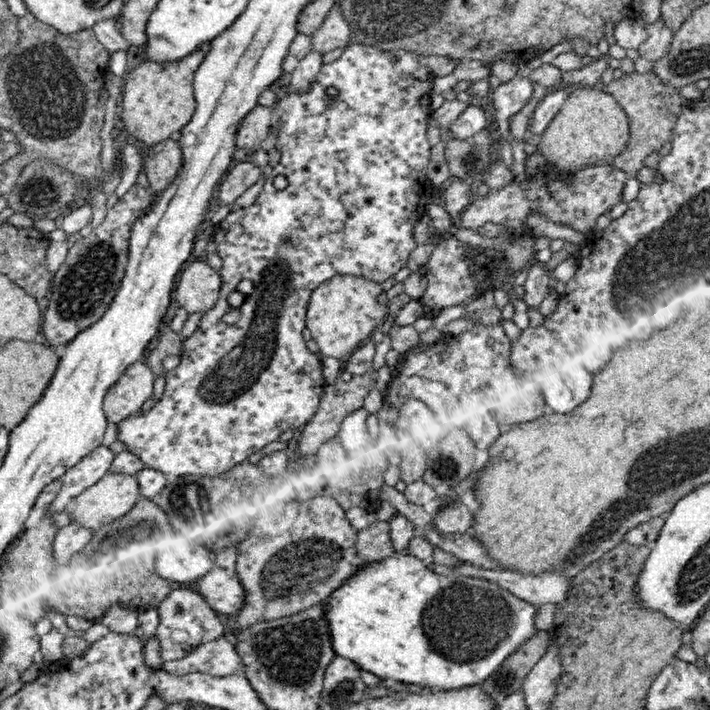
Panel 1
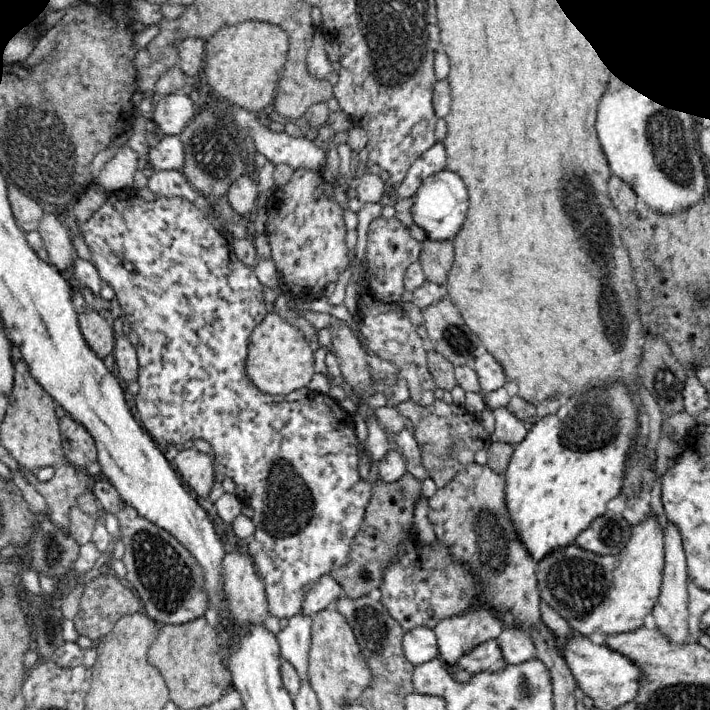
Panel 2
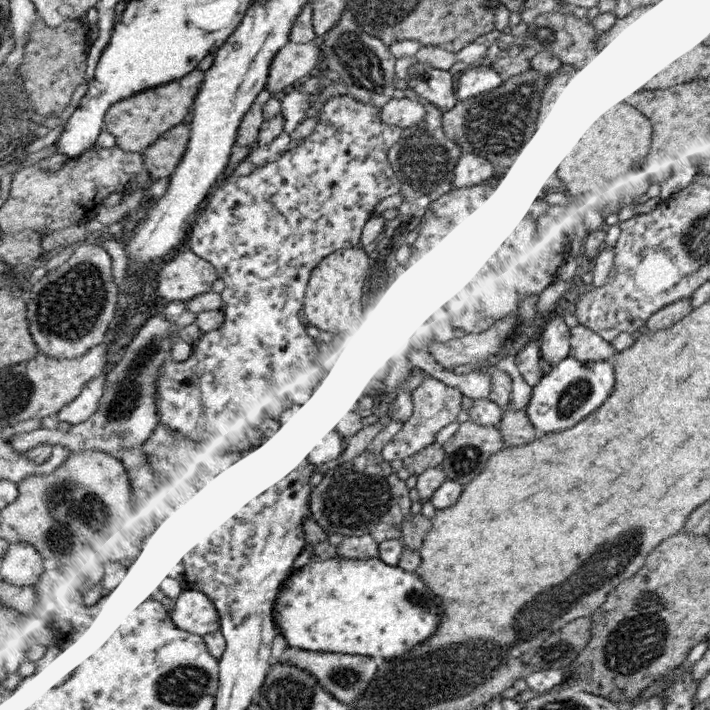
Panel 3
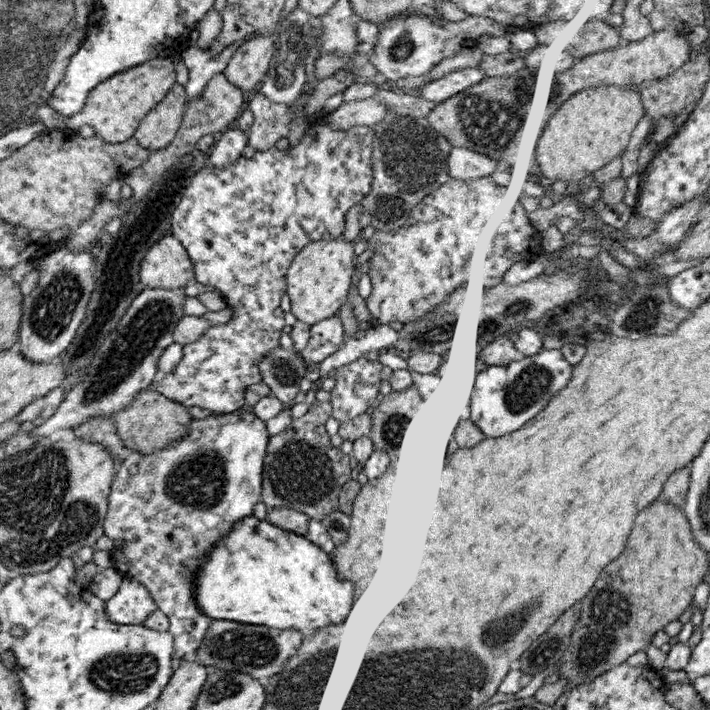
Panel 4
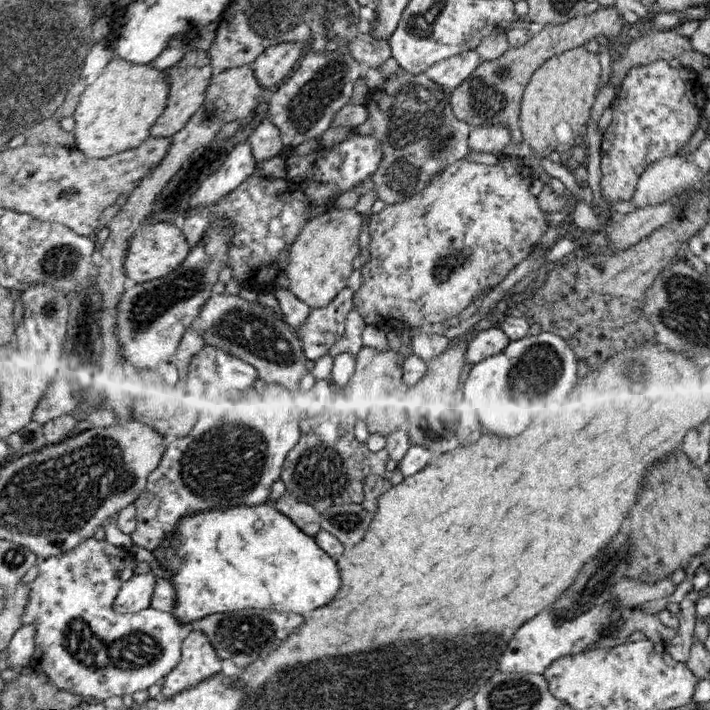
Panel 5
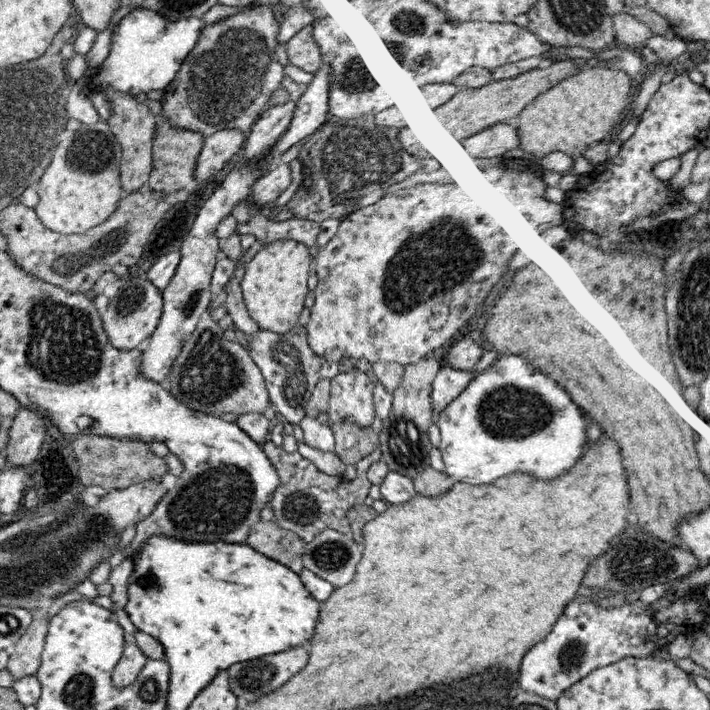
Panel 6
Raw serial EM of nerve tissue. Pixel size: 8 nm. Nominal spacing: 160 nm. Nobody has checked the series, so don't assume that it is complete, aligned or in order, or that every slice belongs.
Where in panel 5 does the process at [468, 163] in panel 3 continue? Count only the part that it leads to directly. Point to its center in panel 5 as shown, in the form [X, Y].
[484, 140]

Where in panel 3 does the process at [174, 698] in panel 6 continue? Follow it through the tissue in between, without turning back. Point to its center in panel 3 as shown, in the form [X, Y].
[333, 605]

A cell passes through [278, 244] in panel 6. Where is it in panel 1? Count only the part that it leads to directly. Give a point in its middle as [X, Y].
[343, 315]

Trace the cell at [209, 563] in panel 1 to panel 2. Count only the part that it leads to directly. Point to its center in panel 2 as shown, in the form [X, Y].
[421, 643]

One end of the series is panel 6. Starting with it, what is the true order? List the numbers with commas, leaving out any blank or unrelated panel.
6, 5, 4, 3, 2, 1

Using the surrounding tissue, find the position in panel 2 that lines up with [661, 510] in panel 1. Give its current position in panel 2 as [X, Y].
[610, 193]

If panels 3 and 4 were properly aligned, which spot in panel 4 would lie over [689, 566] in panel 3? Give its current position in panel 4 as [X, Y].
[640, 569]

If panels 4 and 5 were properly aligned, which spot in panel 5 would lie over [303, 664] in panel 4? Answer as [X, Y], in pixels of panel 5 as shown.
[318, 658]

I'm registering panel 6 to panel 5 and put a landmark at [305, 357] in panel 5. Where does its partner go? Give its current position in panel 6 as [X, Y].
[286, 396]

